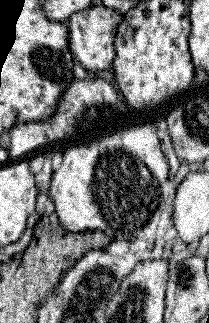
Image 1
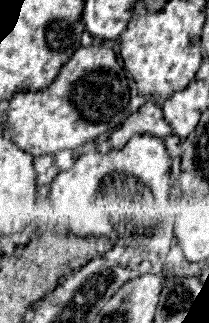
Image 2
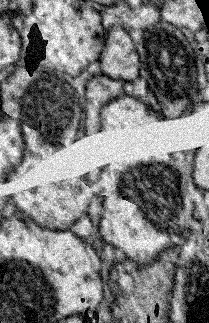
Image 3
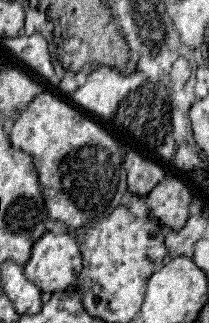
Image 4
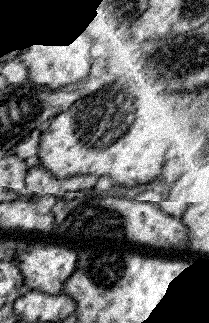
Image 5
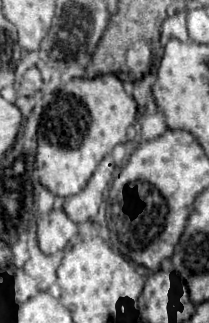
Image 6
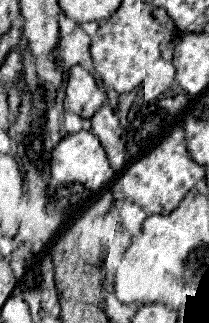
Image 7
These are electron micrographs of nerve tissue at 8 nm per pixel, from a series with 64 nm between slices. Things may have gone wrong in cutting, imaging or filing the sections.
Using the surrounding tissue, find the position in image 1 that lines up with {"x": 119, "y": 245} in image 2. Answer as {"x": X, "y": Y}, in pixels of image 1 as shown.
{"x": 117, "y": 242}

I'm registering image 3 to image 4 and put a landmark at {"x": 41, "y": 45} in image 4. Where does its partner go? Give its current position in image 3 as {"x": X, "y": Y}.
{"x": 96, "y": 299}

